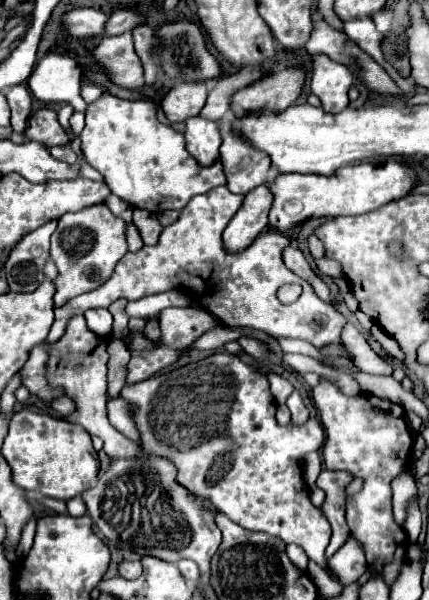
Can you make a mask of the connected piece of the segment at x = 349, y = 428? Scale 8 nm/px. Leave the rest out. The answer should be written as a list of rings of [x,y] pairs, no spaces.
[[[323,376],[313,388],[313,404],[325,428],[325,442],[321,448],[325,468],[343,470],[363,480],[361,490],[347,496],[347,522],[351,534],[363,544],[371,574],[379,574],[391,584],[405,562],[409,544],[405,530],[395,524],[391,512],[391,482],[411,466],[413,436],[405,422],[405,410],[401,404],[373,394],[347,396],[335,382]]]

